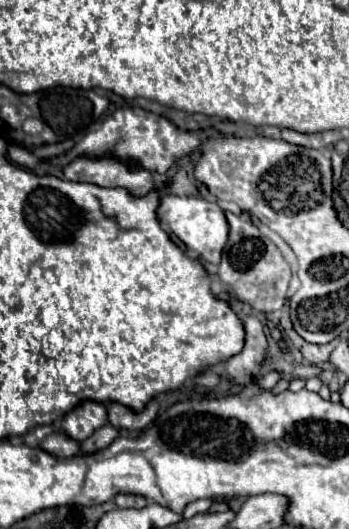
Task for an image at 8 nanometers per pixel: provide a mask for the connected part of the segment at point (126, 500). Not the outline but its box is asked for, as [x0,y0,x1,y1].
[114,493,146,507]

